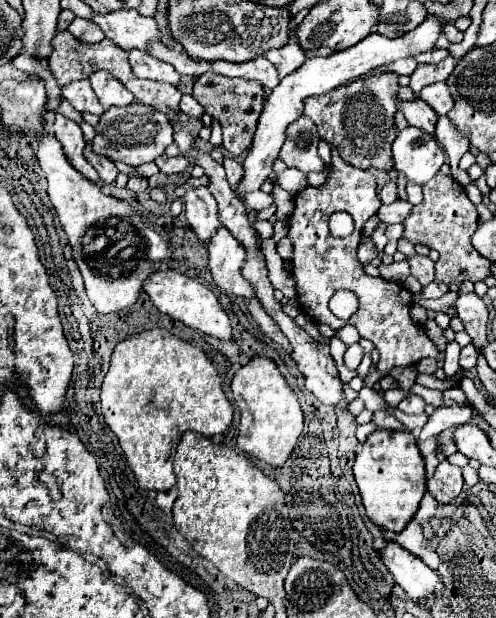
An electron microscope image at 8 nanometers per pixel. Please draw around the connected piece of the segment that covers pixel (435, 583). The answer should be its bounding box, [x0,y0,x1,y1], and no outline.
[377,541,443,601]

